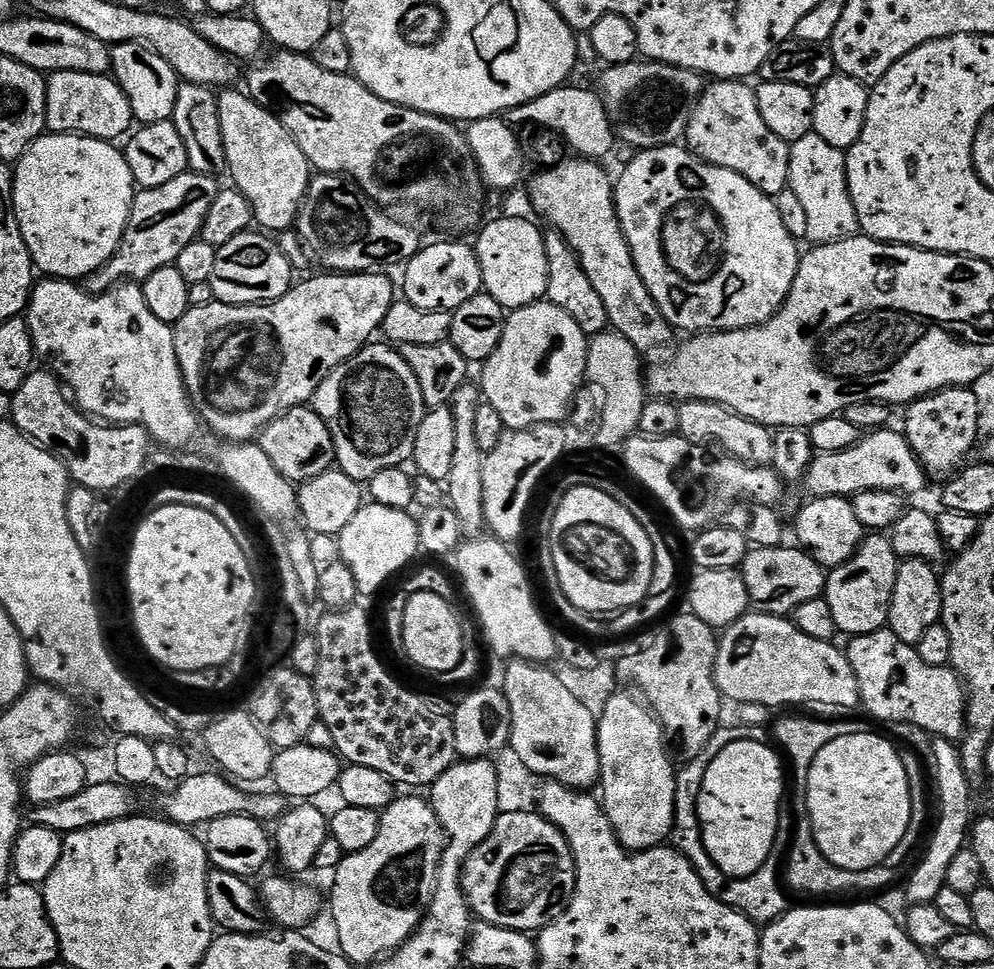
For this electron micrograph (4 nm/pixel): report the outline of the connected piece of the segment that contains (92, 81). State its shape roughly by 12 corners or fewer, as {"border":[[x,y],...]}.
{"border":[[54,72],[44,122],[116,142],[133,127],[111,75]]}

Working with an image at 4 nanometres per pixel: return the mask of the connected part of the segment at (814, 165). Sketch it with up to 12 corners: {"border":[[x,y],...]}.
{"border":[[816,132],[788,153],[808,240],[857,235],[845,153]]}

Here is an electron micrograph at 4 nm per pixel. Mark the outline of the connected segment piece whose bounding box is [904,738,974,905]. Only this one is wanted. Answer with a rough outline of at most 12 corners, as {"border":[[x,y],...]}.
{"border":[[933,739],[940,821],[912,872],[909,905],[930,904],[970,836],[972,788],[959,747]]}

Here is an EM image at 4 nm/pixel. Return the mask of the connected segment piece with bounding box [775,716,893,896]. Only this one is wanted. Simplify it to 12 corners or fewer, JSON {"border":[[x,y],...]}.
{"border":[[784,716],[792,849],[787,887],[808,896],[876,892],[888,866],[842,870],[816,845],[808,775],[818,750],[850,731],[844,720]]}

